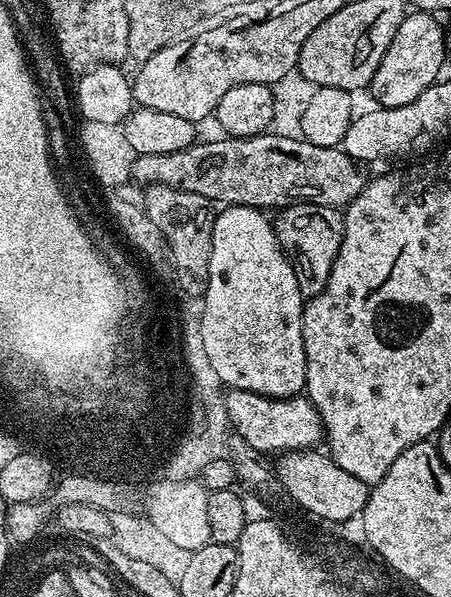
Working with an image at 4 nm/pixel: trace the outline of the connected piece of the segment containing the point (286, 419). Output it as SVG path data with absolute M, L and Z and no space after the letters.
M234 388L225 395L224 400L229 422L255 451L265 454L302 452L315 449L319 445L316 443L325 439L324 423L320 421L318 410L308 401L307 395L273 400L271 396L259 396Z

